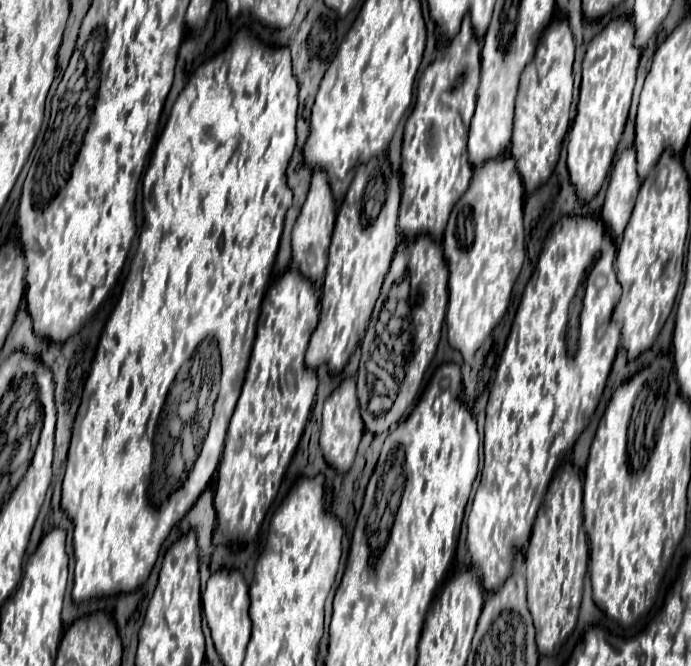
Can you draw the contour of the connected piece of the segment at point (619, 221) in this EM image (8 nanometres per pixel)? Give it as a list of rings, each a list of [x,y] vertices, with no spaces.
[[[630,147],[614,163],[606,191],[606,201],[600,213],[606,229],[616,239],[624,235],[638,191],[640,191],[640,179],[636,175],[636,151]]]

